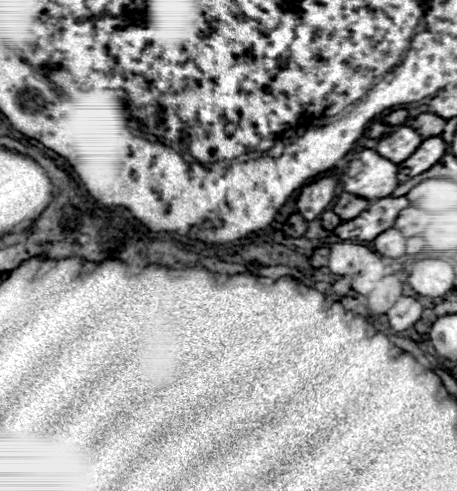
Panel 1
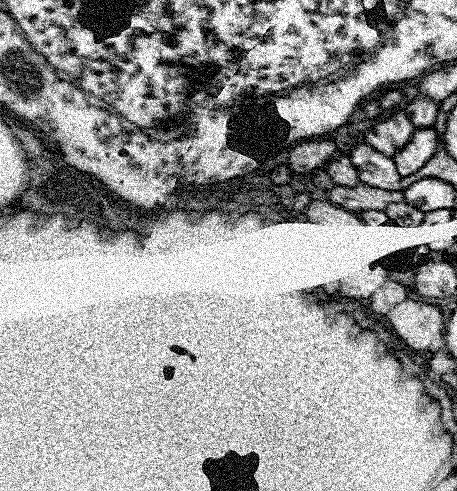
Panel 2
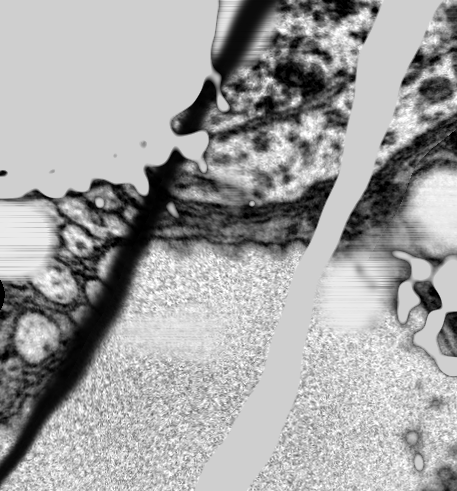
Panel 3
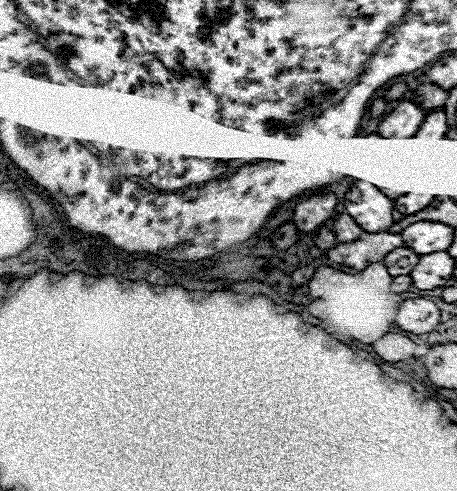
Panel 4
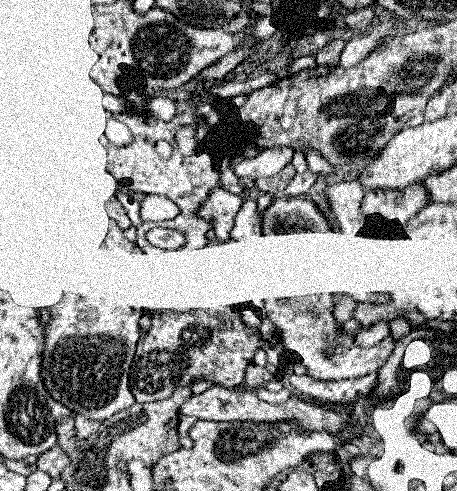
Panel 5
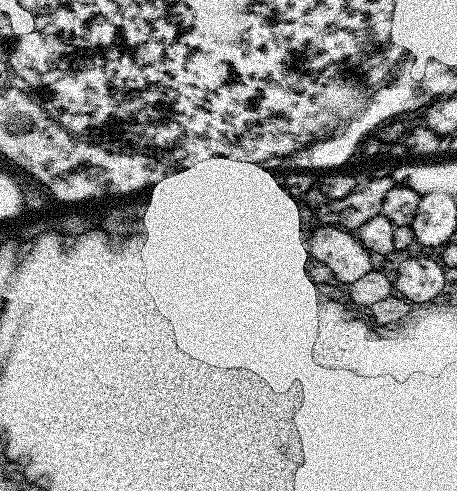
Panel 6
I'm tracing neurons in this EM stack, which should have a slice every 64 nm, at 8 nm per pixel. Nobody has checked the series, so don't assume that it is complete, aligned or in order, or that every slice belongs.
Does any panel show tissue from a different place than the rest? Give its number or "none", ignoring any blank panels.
5

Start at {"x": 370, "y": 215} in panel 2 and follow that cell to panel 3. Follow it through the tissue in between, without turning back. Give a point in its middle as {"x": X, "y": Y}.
{"x": 77, "y": 242}

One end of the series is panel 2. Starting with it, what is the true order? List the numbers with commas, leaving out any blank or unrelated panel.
2, 4, 1, 6, 3

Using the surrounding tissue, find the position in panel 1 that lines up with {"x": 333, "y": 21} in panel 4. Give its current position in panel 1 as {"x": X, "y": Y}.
{"x": 338, "y": 39}

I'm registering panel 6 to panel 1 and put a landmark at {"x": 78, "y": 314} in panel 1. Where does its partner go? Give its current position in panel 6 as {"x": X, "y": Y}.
{"x": 79, "y": 284}

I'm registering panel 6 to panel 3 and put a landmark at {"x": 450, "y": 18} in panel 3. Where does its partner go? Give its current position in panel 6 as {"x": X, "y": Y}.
{"x": 12, "y": 55}

